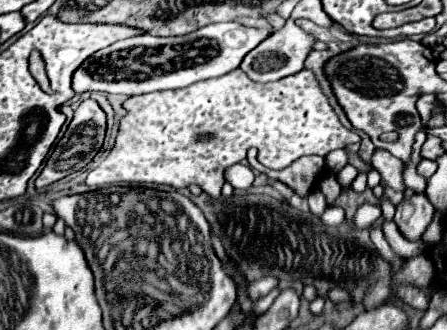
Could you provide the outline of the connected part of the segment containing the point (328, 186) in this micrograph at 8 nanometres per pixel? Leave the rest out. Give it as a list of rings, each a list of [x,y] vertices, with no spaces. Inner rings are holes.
[[[330,172],[322,182],[320,182],[320,192],[324,194],[324,198],[326,198],[326,204],[328,206],[332,206],[334,204],[334,200],[340,196],[340,184],[336,182],[336,176]]]

